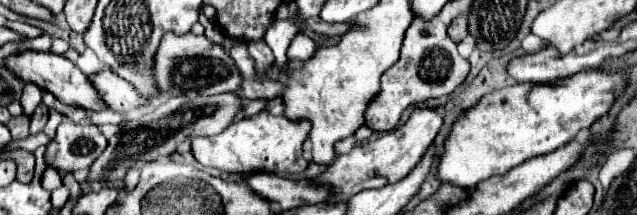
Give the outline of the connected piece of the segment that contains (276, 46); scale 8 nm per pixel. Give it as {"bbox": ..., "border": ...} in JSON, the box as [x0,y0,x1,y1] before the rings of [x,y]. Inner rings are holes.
{"bbox":[264,19,298,65],"border":[[[274,19],[270,29],[266,31],[264,41],[274,51],[278,65],[286,65],[286,61],[288,61],[286,51],[296,35],[298,35],[298,27],[296,27],[296,21],[292,21],[292,19]]]}

